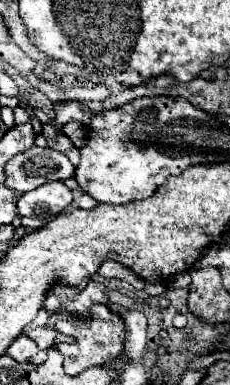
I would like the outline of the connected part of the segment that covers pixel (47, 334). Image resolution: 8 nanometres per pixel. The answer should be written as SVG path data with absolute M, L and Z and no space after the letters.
M42 325L42 327L34 329L34 331L26 331L24 335L32 337L32 339L38 343L40 349L46 349L48 343L54 343L54 339L56 339L56 329L48 327L48 325Z

